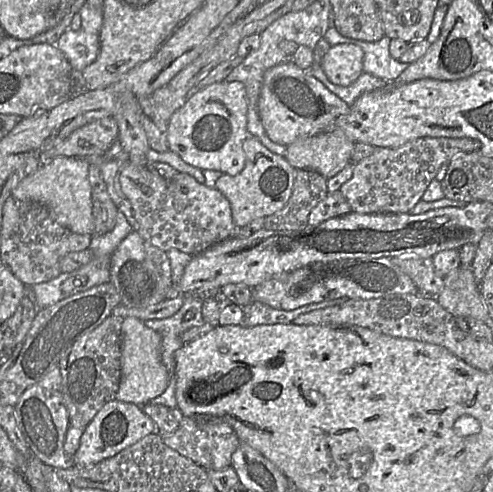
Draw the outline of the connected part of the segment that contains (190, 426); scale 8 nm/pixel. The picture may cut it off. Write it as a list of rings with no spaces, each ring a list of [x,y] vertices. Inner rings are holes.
[[[184,416],[173,432],[161,436],[164,444],[206,471],[223,470],[230,466],[232,455],[240,443],[231,425],[215,418]]]

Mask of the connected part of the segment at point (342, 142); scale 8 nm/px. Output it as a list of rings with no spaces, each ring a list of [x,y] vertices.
[[[341,131],[322,132],[296,140],[284,157],[295,169],[315,171],[329,179],[350,163],[354,145]]]

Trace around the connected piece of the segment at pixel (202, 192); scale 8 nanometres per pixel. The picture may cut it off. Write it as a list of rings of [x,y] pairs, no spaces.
[[[105,155],[82,157],[98,166],[112,201],[133,231],[151,245],[167,252],[175,248],[191,256],[237,235],[228,199],[217,189],[178,172],[172,179],[153,174],[146,165],[107,158]]]

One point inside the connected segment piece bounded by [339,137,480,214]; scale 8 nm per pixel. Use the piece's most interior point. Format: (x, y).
(391, 180)

